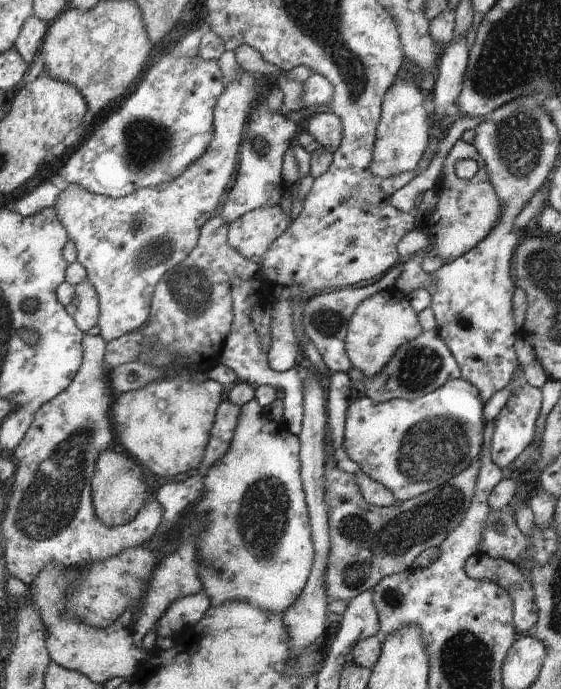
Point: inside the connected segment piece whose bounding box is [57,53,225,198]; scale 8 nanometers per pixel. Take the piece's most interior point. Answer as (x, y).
(152, 135)

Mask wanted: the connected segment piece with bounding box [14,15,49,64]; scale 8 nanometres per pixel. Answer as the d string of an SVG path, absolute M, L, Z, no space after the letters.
M34 15L24 22L24 26L22 26L22 30L14 42L14 50L18 51L26 64L34 62L36 55L41 52L48 26L49 24L42 22L40 18L36 18Z

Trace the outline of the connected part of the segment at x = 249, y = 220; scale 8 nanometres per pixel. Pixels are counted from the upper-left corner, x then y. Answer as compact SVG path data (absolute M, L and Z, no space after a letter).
M280 206L257 208L229 224L228 244L244 258L260 264L270 243L286 232L290 220L290 213L284 214Z

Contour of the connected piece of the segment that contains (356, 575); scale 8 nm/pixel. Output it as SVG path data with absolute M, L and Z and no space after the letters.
M328 445L324 450L324 502L330 525L329 563L324 578L328 604L332 600L349 602L363 592L372 591L384 577L410 569L421 552L438 548L448 534L460 526L474 498L479 458L446 484L394 506L380 508L362 498L354 474L342 472L336 466Z

